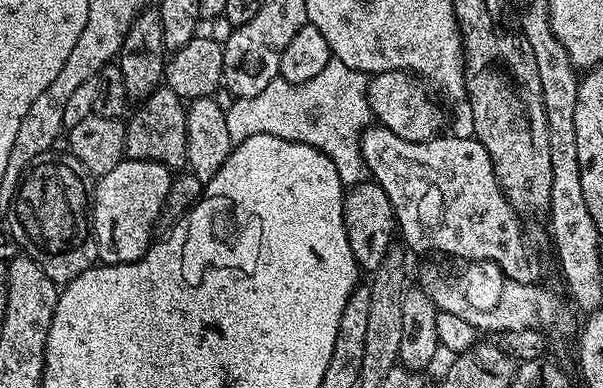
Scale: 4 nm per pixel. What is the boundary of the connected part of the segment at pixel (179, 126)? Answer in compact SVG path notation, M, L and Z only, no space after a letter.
M163 84L136 106L139 107L136 108L135 115L133 110L125 122L127 131L124 155L133 160L160 162L172 172L182 171L187 164L187 133L185 132L187 108L184 99L179 98L177 92L173 92Z

